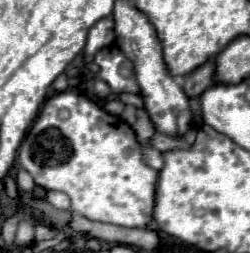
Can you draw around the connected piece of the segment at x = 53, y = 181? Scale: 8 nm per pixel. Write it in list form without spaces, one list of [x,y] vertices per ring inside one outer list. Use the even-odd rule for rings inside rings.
[[[65,90],[53,94],[41,108],[35,124],[25,136],[19,148],[19,164],[33,176],[35,184],[45,190],[61,190],[71,198],[71,212],[89,220],[117,224],[125,228],[145,228],[153,216],[155,184],[159,172],[143,162],[141,144],[133,128],[119,116],[107,114],[95,102],[75,94],[77,90]]]

